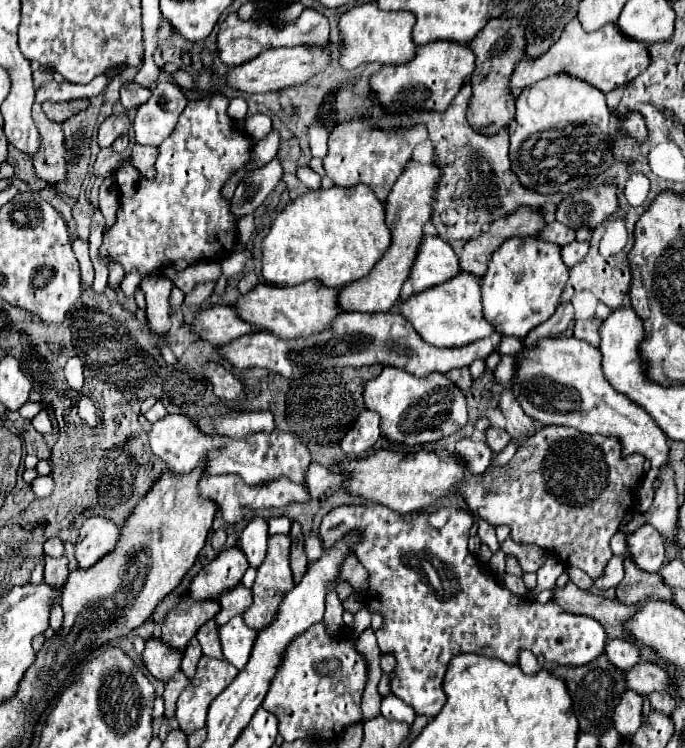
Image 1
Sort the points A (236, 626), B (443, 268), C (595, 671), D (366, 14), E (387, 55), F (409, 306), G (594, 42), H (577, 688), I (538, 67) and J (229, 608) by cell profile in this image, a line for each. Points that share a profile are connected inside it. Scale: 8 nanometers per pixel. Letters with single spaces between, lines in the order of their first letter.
A
B
C H
D E
F
G I
J

